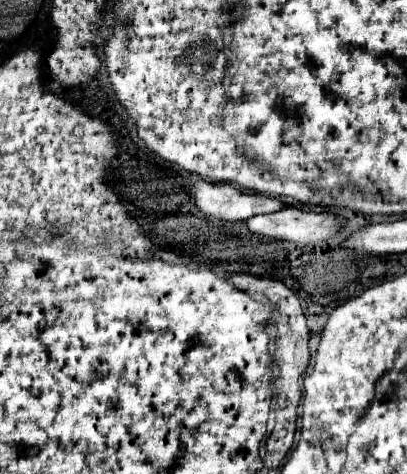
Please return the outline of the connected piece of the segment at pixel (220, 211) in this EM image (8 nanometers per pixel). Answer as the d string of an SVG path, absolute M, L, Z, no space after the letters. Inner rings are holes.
M199 181L193 187L193 197L205 215L213 215L225 221L243 221L287 207L283 201L269 195L243 193L231 185L207 181Z

